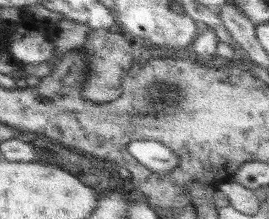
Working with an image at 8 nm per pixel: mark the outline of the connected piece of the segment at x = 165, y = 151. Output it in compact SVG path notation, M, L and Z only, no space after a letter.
M139 140L127 144L127 151L140 164L158 173L160 178L178 165L176 154L165 144L155 140Z

